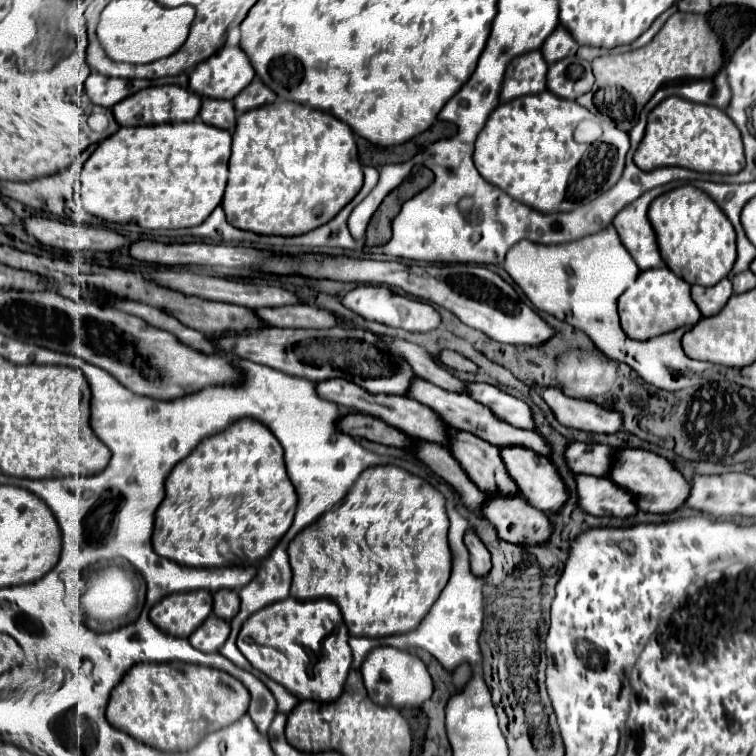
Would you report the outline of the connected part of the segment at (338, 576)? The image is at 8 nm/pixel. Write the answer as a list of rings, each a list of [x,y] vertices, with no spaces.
[[[374,466],[362,472],[362,476],[356,480],[352,490],[330,510],[326,510],[312,526],[304,528],[288,546],[290,566],[292,566],[292,590],[290,596],[296,600],[316,600],[316,598],[330,598],[340,606],[340,612],[344,616],[344,622],[348,626],[348,632],[352,636],[368,636],[368,638],[382,638],[382,636],[394,636],[414,630],[422,618],[428,614],[432,604],[438,600],[440,592],[448,584],[450,570],[452,570],[452,554],[448,548],[448,516],[444,510],[444,496],[440,490],[436,490],[432,484],[422,480],[420,476],[414,476],[398,466]]]

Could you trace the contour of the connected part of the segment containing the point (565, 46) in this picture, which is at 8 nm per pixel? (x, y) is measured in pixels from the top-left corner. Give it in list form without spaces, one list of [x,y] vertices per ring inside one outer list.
[[[558,26],[550,34],[550,38],[546,38],[546,42],[542,44],[542,54],[548,64],[554,64],[566,56],[574,56],[576,50],[578,50],[578,42],[564,26]]]

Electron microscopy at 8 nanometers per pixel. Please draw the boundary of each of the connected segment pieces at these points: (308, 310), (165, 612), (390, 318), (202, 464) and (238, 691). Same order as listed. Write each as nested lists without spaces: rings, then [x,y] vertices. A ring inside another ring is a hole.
[[[298,304],[298,306],[280,306],[280,308],[260,308],[254,310],[256,318],[268,326],[338,326],[330,314],[322,314],[316,306]]]
[[[208,590],[170,594],[150,610],[150,620],[166,634],[188,638],[212,614],[212,602]]]
[[[358,286],[342,298],[342,304],[346,308],[354,310],[356,314],[364,316],[366,320],[376,320],[376,322],[382,322],[386,326],[404,328],[408,332],[430,332],[430,330],[436,330],[440,324],[440,314],[430,304],[408,298],[408,296],[394,294],[386,286]]]
[[[242,418],[224,432],[204,438],[186,460],[174,466],[166,480],[166,498],[156,510],[152,546],[158,556],[184,566],[218,568],[232,562],[250,566],[266,558],[288,532],[296,512],[296,500],[296,490],[286,474],[282,444],[262,422]]]
[[[142,662],[134,664],[112,690],[106,718],[110,726],[142,744],[164,752],[184,752],[194,748],[208,732],[238,722],[246,714],[248,704],[250,692],[246,686],[216,668],[184,662]]]

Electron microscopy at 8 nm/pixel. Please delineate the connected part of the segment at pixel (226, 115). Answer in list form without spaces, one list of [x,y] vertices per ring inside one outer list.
[[[206,98],[200,108],[200,118],[216,128],[232,132],[236,128],[236,112],[232,102],[218,102],[214,98]]]

